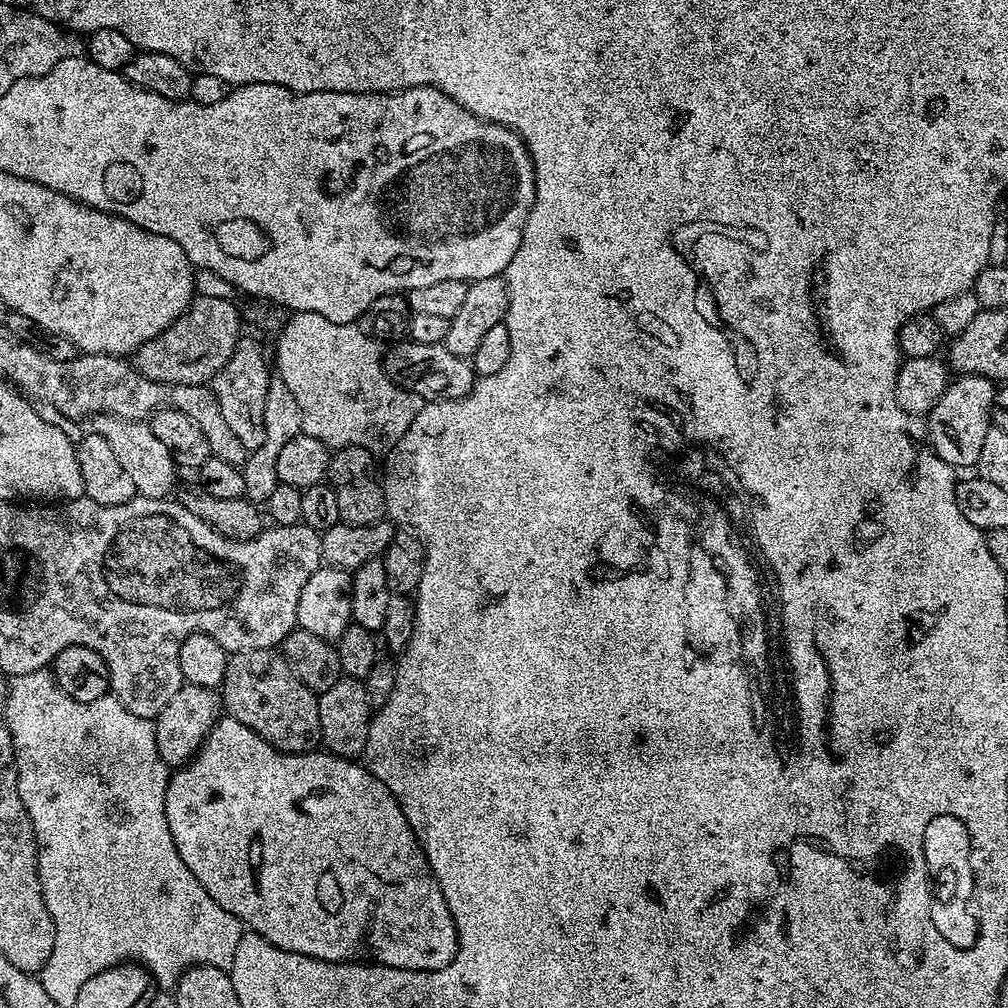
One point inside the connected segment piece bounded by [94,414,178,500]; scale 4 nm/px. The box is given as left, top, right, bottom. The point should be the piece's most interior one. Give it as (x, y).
(151, 467)

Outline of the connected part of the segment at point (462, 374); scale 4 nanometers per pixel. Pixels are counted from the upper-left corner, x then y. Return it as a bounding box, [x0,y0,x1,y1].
[383,338,478,402]

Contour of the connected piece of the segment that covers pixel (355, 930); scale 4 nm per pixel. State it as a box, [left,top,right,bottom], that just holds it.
[166,714,456,972]

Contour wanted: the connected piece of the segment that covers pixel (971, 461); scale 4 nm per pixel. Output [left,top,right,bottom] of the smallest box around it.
[926,374,997,470]

